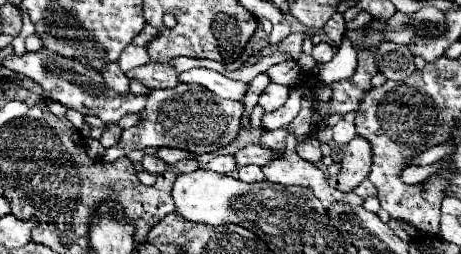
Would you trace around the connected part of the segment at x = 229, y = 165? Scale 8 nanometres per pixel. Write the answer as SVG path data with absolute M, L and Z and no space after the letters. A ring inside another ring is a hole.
M215 156L209 164L207 164L207 170L213 170L213 172L219 172L219 174L233 174L237 170L237 162L233 156Z

